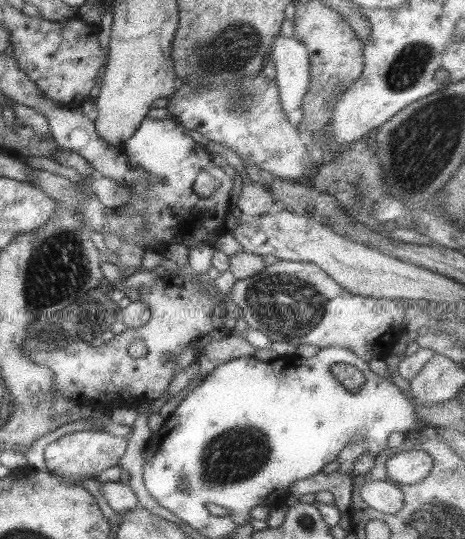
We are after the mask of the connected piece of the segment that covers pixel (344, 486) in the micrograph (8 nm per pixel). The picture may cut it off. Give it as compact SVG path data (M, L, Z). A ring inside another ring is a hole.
M321 471L305 479L300 479L289 486L288 494L307 495L307 493L317 493L318 491L328 491L332 495L333 505L338 512L343 515L350 511L351 487L350 474L341 474L332 471L328 474Z

